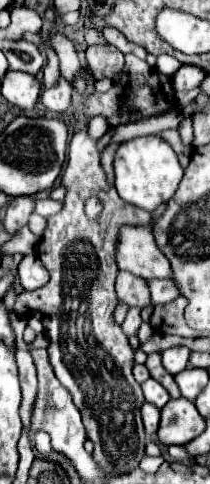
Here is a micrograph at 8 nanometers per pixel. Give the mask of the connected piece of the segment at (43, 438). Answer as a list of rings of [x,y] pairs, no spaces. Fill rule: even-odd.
[[[37,431],[35,433],[35,449],[39,455],[47,457],[51,451],[51,443],[49,443],[49,435],[45,431]]]

